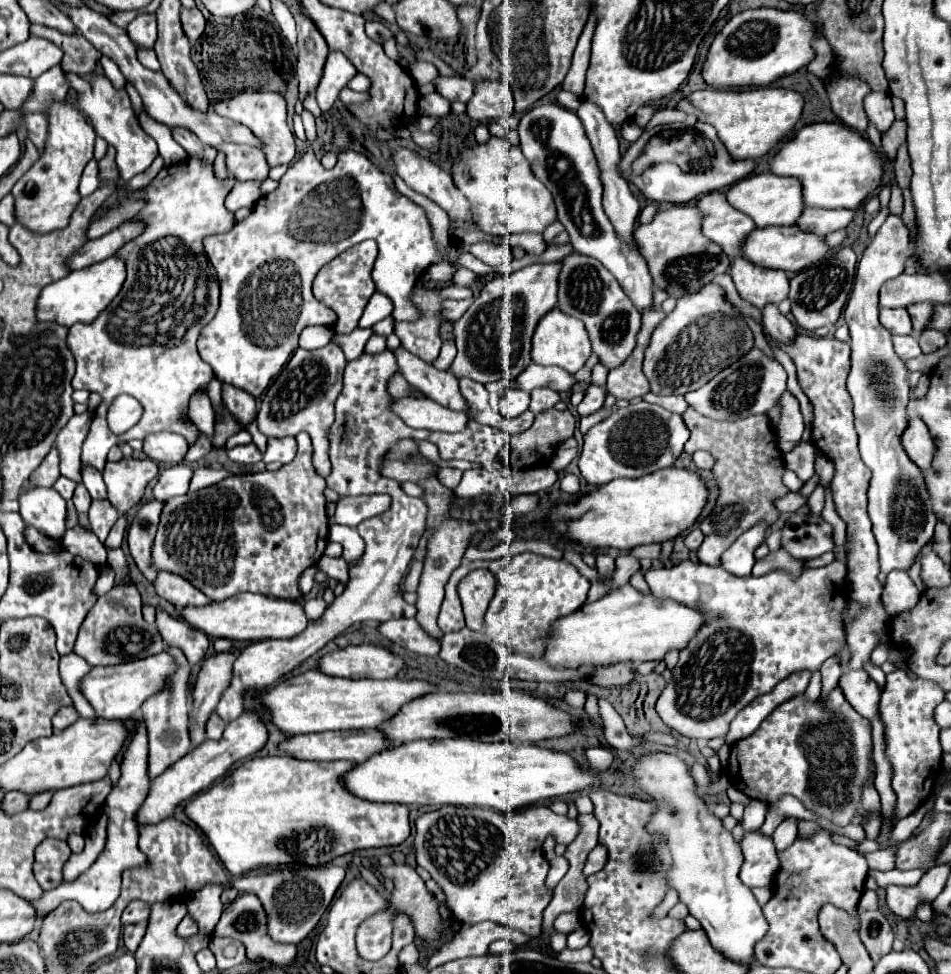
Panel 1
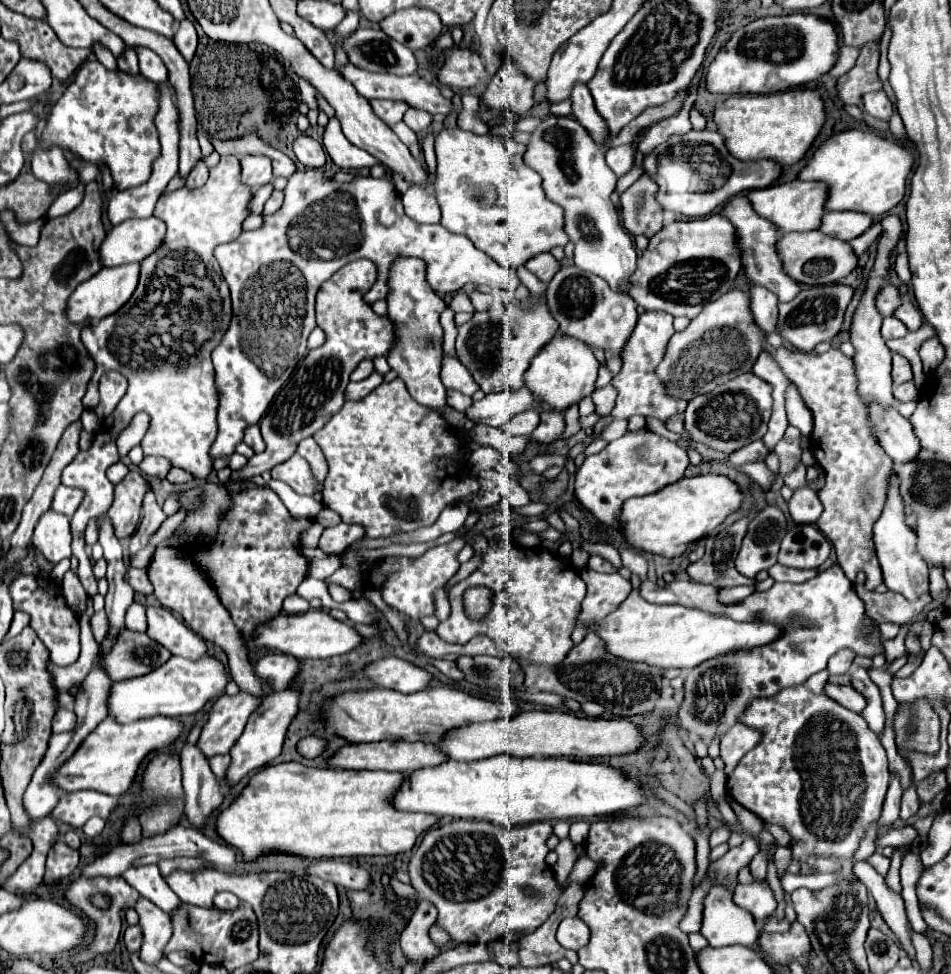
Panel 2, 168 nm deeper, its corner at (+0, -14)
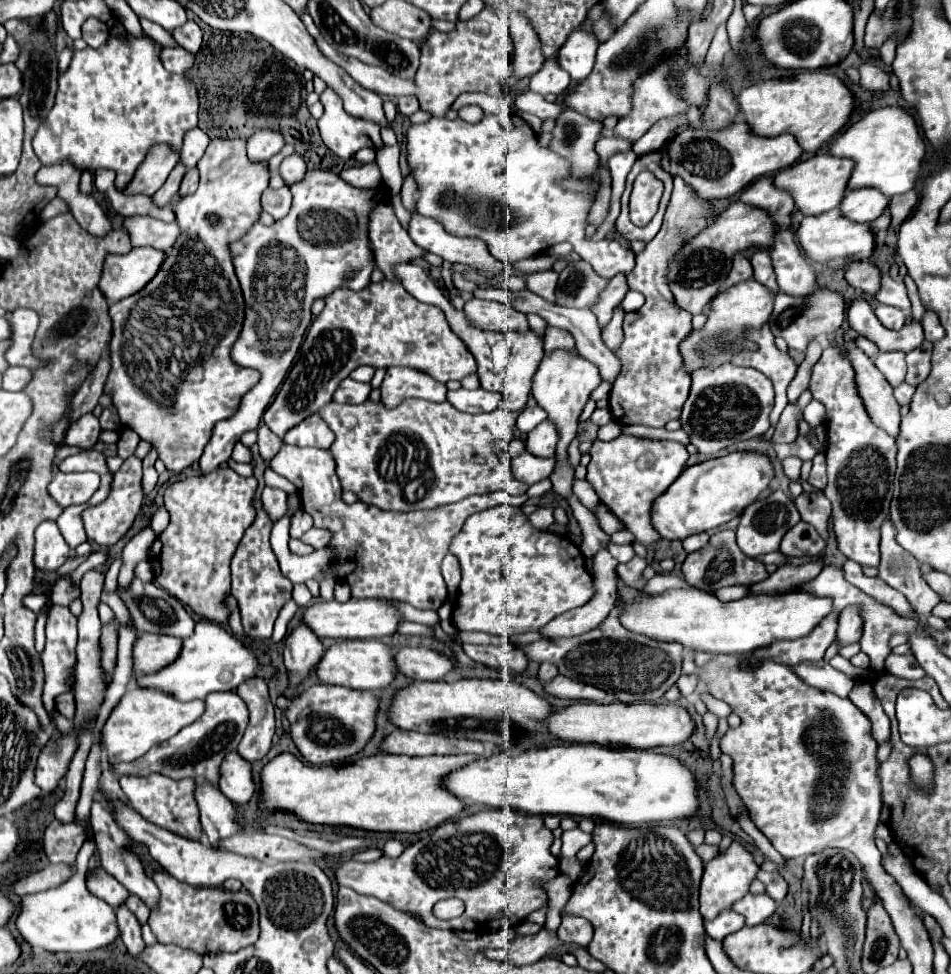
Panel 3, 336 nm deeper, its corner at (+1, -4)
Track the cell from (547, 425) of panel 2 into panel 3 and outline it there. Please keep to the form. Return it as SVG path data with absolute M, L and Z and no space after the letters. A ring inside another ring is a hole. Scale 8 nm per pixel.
M551 419L543 421L543 425L537 425L527 435L527 451L537 457L555 457L555 447L559 441L559 433L555 429L555 423Z

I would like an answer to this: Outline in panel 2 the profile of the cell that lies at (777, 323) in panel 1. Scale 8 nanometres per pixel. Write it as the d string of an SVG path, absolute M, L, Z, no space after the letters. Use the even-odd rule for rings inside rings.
M750 287L752 297L752 313L756 323L766 331L772 333L778 319L778 299L766 287Z

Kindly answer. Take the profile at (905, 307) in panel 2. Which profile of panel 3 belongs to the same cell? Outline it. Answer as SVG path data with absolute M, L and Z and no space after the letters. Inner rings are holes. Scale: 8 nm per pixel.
M883 275L881 279L881 289L875 295L875 299L883 305L891 305L891 307L899 307L905 313L911 313L911 301L907 297L907 289L903 285L903 281L893 281L889 275Z

